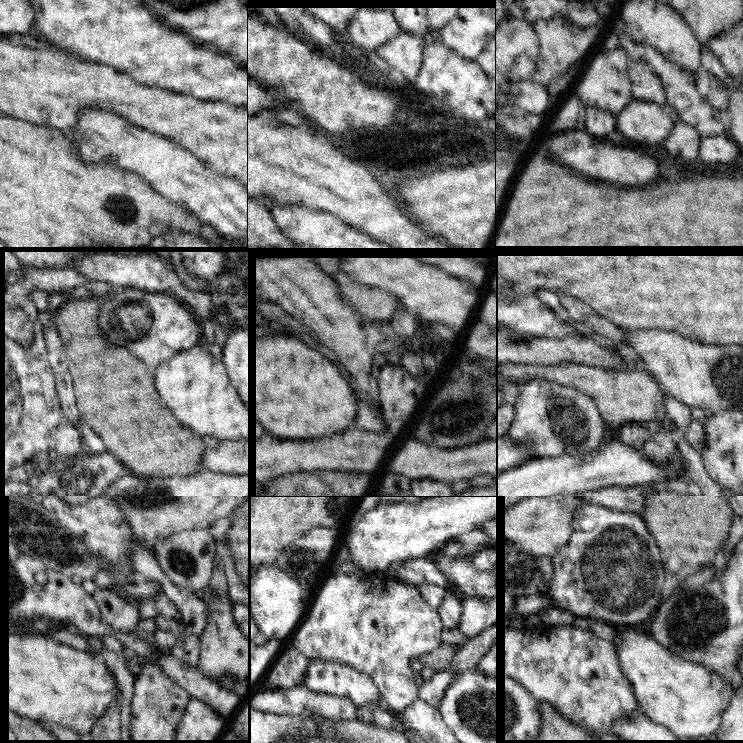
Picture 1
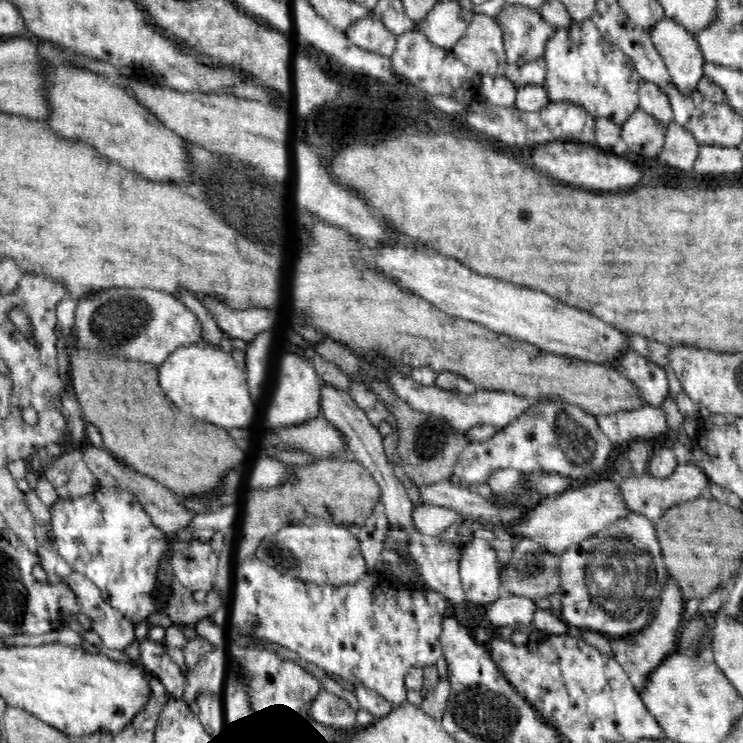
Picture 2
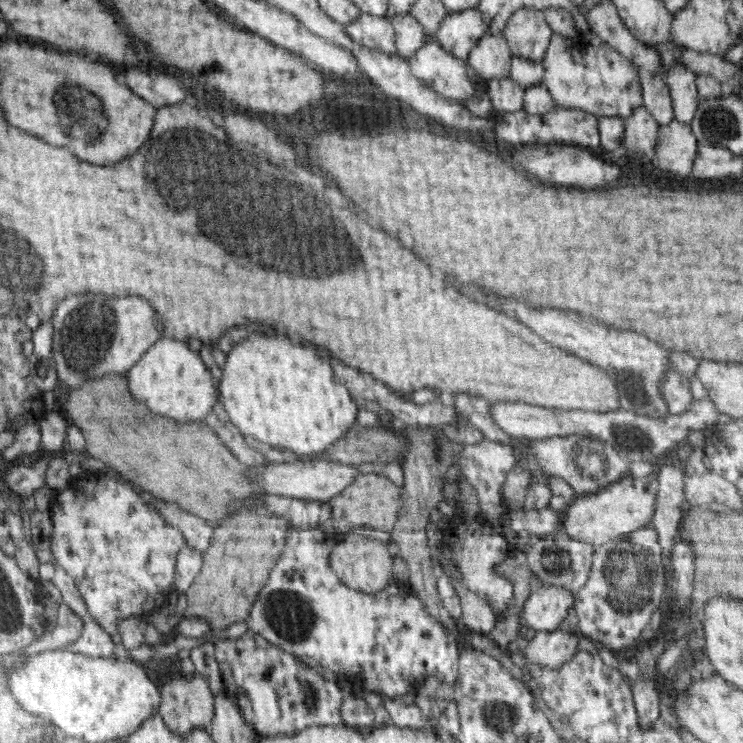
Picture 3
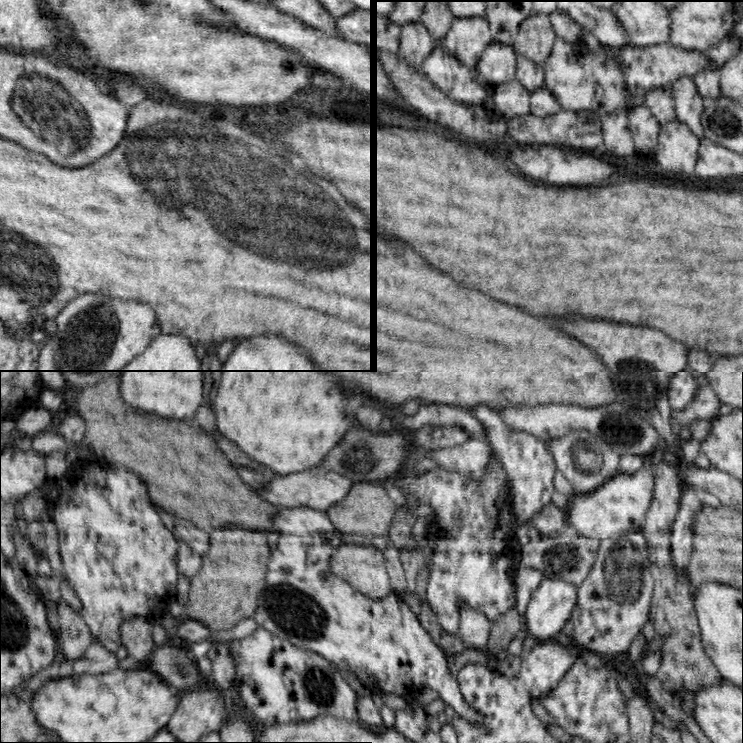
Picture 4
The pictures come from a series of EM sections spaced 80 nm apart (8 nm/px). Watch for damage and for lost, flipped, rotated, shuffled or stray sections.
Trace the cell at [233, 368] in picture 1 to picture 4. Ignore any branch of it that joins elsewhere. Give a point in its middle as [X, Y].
[270, 401]

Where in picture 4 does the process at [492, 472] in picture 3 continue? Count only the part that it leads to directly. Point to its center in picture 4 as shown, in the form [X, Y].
[473, 455]

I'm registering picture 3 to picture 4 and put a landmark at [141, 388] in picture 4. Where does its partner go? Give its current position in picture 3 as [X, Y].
[140, 394]

